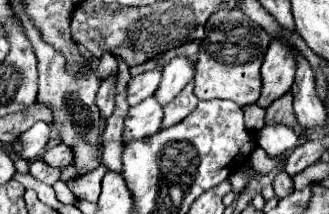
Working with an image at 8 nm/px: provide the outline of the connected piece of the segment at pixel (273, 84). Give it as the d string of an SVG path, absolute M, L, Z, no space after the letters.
M272 40L264 56L264 64L260 68L262 94L256 104L260 104L260 108L268 108L272 100L284 96L284 92L288 92L294 82L294 74L296 74L296 60L290 56L284 44Z

